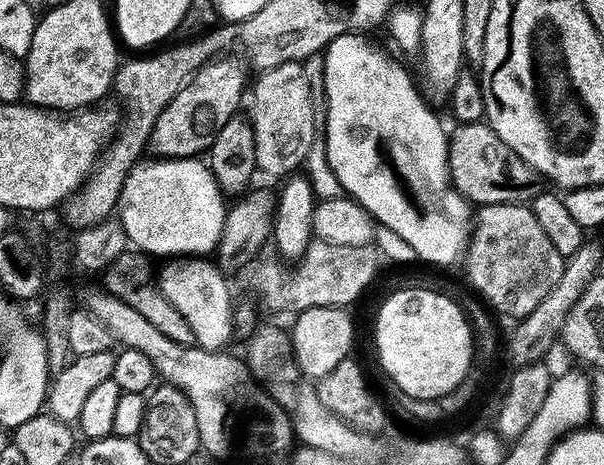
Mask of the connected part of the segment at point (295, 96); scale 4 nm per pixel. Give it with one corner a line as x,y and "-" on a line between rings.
286,62
259,73
256,85
251,85
252,112
250,119
254,130
256,167
268,176
287,177
312,152
312,143
318,140
318,108
312,105
312,84
304,73
305,65

